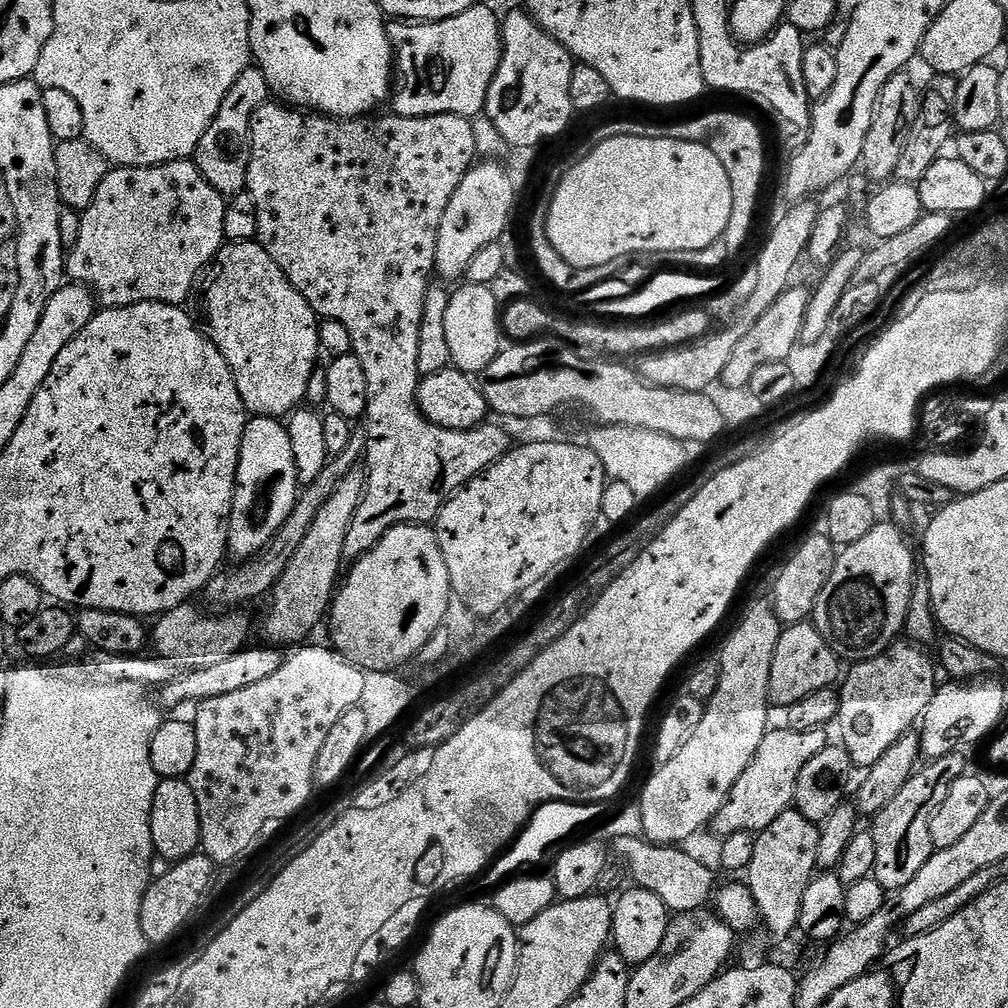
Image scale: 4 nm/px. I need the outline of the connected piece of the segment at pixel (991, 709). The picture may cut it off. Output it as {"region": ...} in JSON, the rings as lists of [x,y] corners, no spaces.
{"region":[[[996,678],[946,683],[948,684],[943,683],[937,687],[934,698],[930,700],[930,705],[924,711],[918,724],[920,755],[925,761],[937,760],[951,752],[959,752],[965,747],[963,744],[976,744],[983,736],[991,737],[997,731],[996,723],[1004,716],[1004,688],[996,681]]]}

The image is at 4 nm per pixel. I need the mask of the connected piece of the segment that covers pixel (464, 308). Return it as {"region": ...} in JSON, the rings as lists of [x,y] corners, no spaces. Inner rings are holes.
{"region":[[[465,283],[464,288],[450,295],[450,306],[446,310],[446,342],[450,346],[452,364],[459,368],[461,372],[469,374],[483,374],[486,366],[494,362],[494,358],[502,350],[502,312],[496,309],[496,296],[493,289],[486,284]]]}

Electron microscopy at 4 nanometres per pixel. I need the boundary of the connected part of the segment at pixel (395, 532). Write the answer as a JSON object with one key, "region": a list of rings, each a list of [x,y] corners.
{"region":[[[399,524],[347,569],[326,620],[326,628],[332,631],[331,647],[365,673],[400,670],[407,660],[419,657],[422,646],[447,621],[448,603],[453,600],[446,558],[442,558],[435,531],[422,524]]]}

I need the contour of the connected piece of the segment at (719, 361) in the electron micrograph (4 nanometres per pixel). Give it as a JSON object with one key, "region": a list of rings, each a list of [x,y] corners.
{"region":[[[800,202],[777,222],[760,252],[760,257],[754,261],[757,270],[757,286],[754,294],[742,303],[742,306],[732,316],[729,328],[725,332],[713,331],[703,340],[682,348],[665,348],[663,352],[648,354],[639,361],[638,371],[654,388],[673,388],[683,392],[707,393],[712,383],[719,381],[726,370],[726,362],[730,362],[730,354],[734,354],[734,346],[742,342],[742,338],[778,302],[778,298],[793,283],[792,271],[805,259],[808,243],[816,225],[818,208],[812,202]]]}

